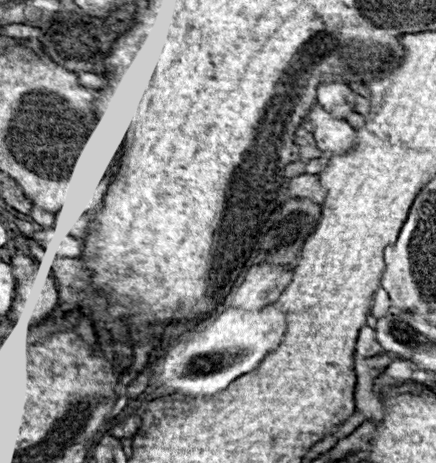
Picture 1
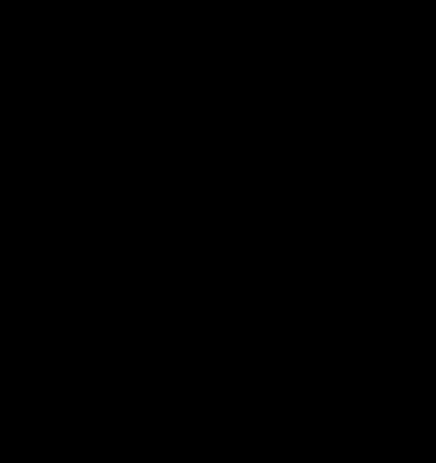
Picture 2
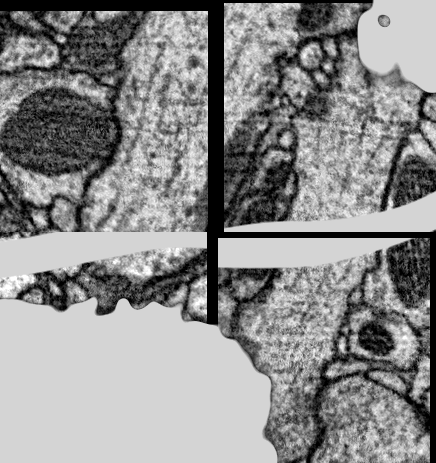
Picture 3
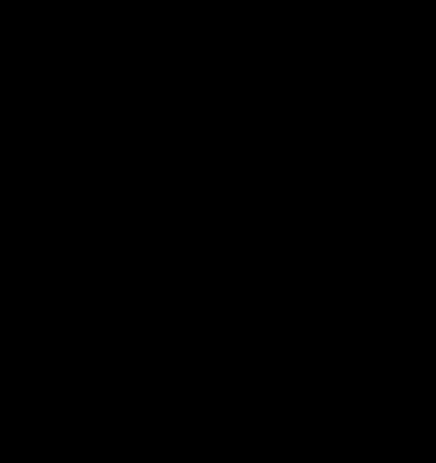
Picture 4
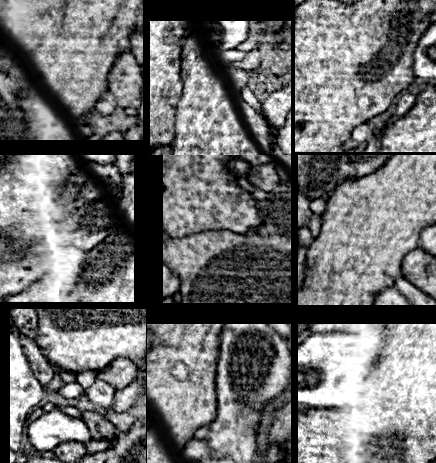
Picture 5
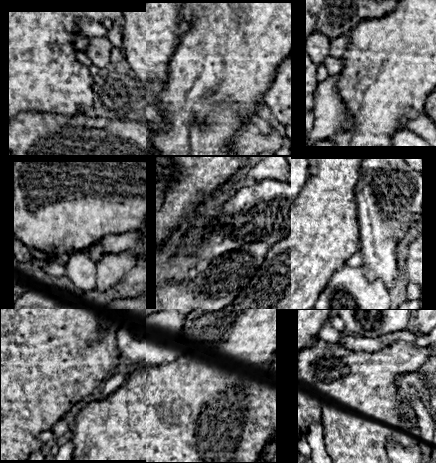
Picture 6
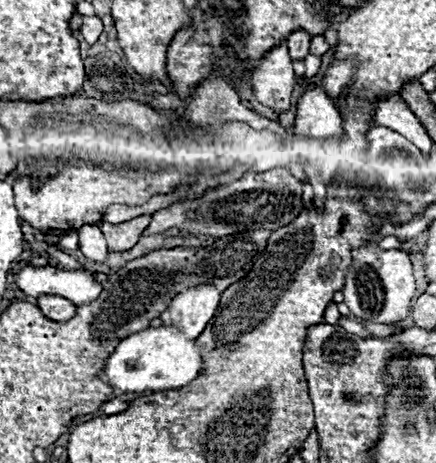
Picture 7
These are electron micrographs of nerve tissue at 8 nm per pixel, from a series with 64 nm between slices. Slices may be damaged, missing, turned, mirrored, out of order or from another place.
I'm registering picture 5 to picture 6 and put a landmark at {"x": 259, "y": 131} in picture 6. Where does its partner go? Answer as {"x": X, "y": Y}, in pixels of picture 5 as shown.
{"x": 98, "y": 111}

